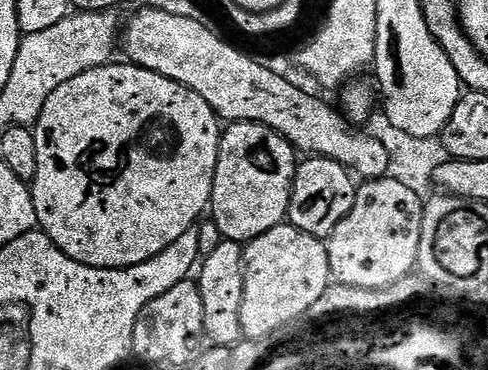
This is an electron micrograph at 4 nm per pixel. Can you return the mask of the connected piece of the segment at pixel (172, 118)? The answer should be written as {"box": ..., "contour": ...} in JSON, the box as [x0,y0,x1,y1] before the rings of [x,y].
{"box":[29,62,220,268],"contour":[[[111,62],[88,70],[84,74],[76,74],[76,78],[68,78],[44,102],[44,110],[40,110],[40,118],[32,125],[36,138],[36,174],[29,185],[32,202],[36,206],[38,228],[45,232],[48,238],[68,258],[93,268],[127,268],[140,262],[148,262],[148,258],[156,258],[160,250],[168,250],[184,230],[195,227],[203,219],[204,213],[210,207],[212,182],[218,157],[218,141],[220,139],[220,118],[192,90],[180,86],[180,82],[172,82],[172,78],[164,78],[152,70],[144,70],[129,62]]]}

